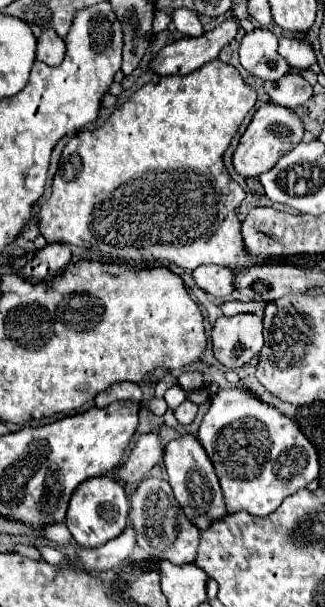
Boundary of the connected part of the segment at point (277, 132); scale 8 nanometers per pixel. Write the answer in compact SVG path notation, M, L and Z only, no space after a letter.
M273 102L263 104L263 106L255 112L251 124L247 126L245 134L243 134L241 140L239 140L237 150L233 152L235 172L241 174L241 176L245 176L245 178L249 178L249 176L259 176L259 174L271 170L271 168L275 166L275 162L277 162L283 154L287 154L291 148L295 148L295 146L301 142L303 132L305 132L305 130L303 130L303 124L301 124L299 116L297 116L293 110L281 108L281 106L273 104Z

